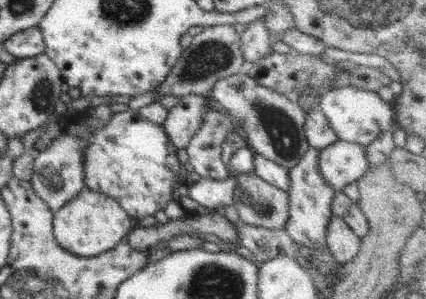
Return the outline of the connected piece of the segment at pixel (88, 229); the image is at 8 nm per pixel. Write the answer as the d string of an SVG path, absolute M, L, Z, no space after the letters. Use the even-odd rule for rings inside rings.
M85 187L66 205L53 212L53 234L66 251L79 256L95 256L126 240L136 222L109 195Z

